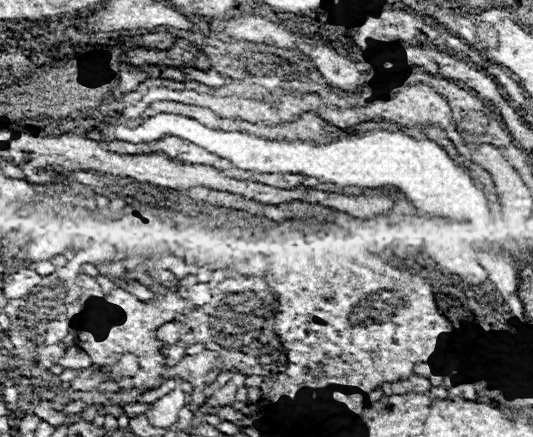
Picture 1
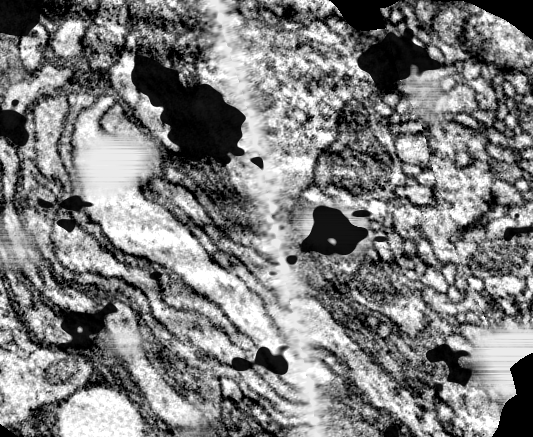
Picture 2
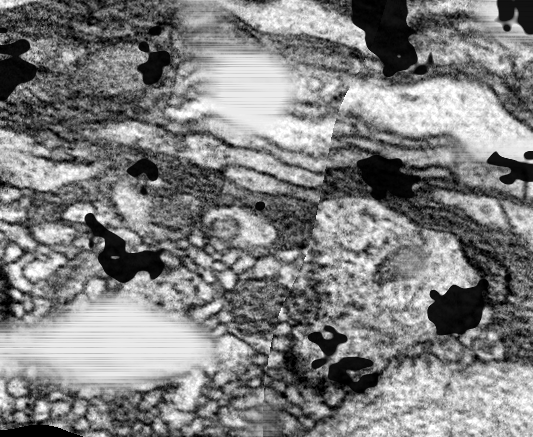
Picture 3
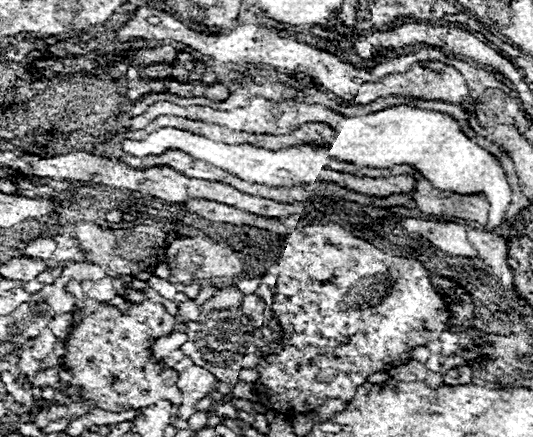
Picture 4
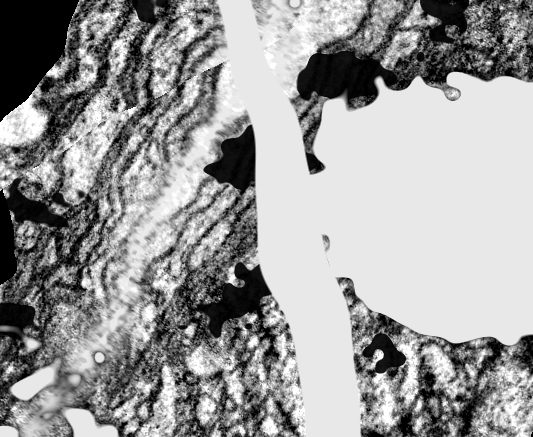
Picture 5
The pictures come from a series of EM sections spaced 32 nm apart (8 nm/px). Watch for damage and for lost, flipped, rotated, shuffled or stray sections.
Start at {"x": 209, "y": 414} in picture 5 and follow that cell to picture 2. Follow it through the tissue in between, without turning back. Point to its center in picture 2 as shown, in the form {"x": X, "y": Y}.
{"x": 456, "y": 343}

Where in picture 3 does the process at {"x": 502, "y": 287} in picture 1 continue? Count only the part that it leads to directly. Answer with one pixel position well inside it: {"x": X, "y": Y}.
{"x": 526, "y": 221}

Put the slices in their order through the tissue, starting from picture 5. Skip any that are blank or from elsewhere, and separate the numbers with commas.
5, 3, 4, 2, 1

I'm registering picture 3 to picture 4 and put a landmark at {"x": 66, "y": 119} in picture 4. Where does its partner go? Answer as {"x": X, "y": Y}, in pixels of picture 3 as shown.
{"x": 107, "y": 85}

